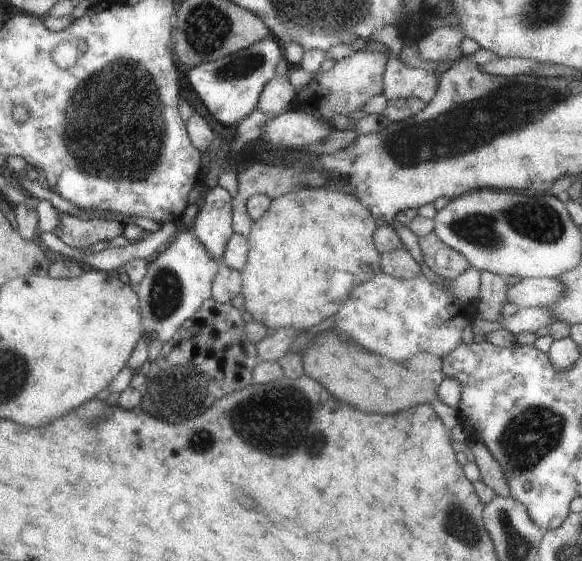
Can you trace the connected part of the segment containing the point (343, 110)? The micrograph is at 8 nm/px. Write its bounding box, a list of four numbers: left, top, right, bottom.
[293,45,389,122]

